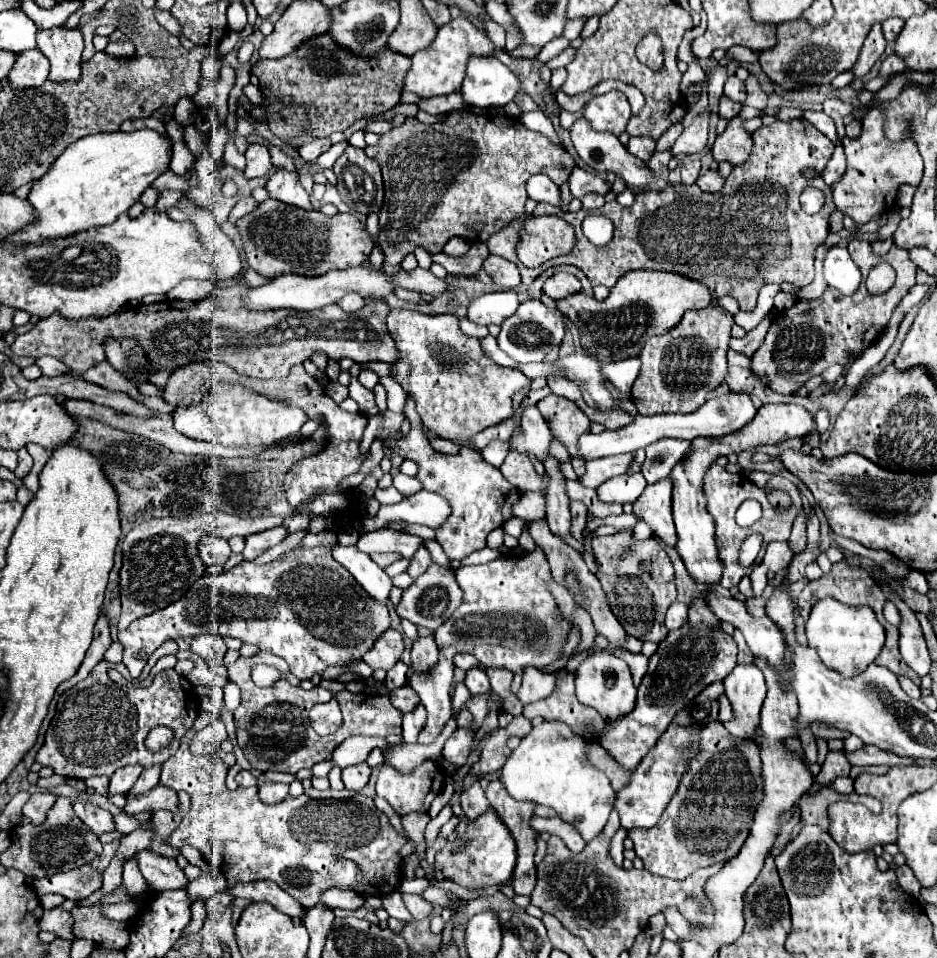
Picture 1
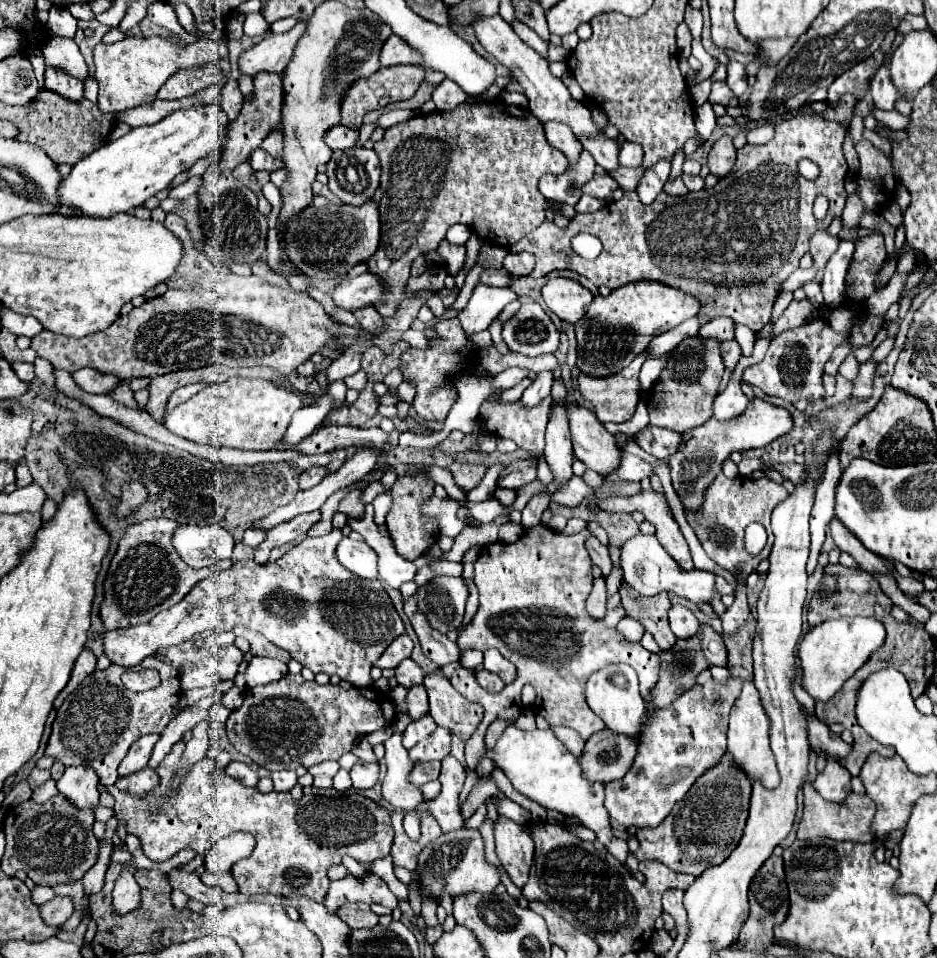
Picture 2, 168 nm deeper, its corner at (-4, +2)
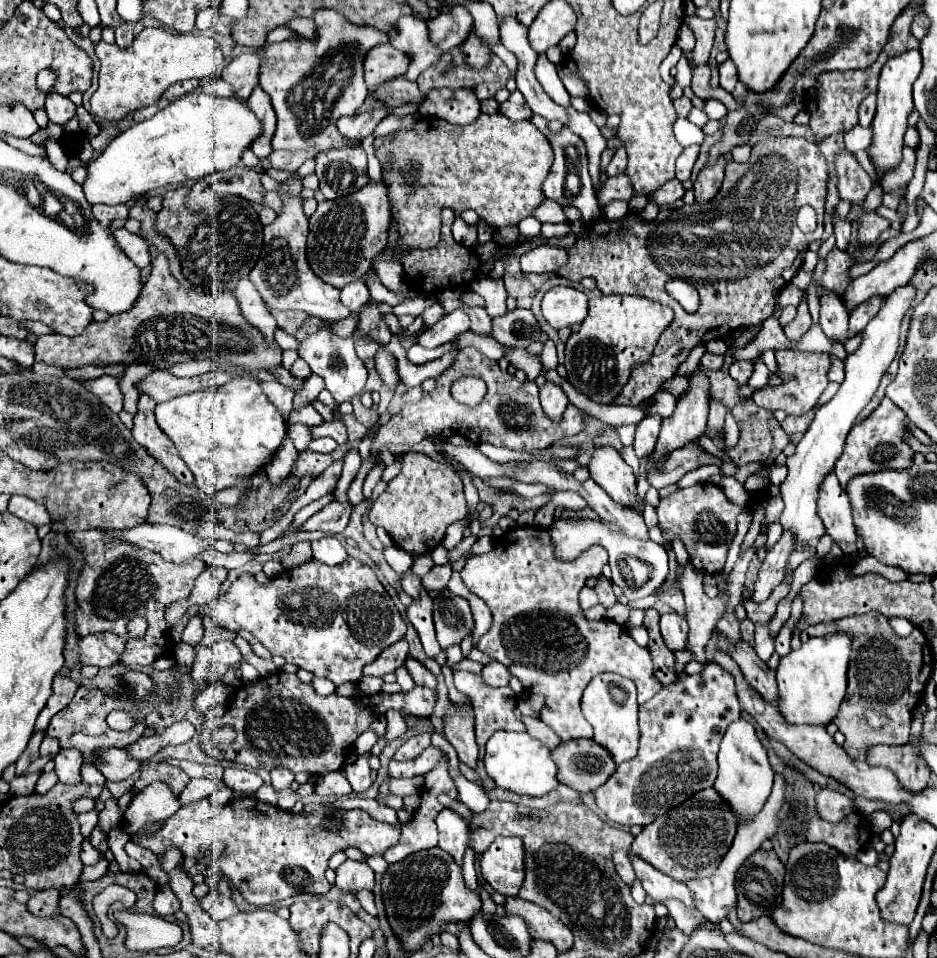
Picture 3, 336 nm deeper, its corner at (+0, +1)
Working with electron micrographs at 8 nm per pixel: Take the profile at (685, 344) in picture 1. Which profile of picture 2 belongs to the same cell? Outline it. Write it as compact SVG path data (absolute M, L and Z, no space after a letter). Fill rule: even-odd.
M693 336L693 338L685 338L671 350L671 354L667 356L665 368L661 370L661 376L657 378L653 390L647 396L651 426L671 428L671 430L683 434L711 418L711 404L719 392L719 382L725 372L719 346L721 346L721 342L717 338ZM671 378L675 380L679 390L671 390L671 386L669 388L661 386Z

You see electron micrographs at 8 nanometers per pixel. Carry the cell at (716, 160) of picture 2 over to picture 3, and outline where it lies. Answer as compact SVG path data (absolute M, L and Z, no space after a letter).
M721 157L715 167L711 169L703 169L699 175L697 175L697 181L693 183L693 191L695 191L695 203L697 205L703 205L703 203L709 203L717 191L721 189L721 183L723 183L723 171L725 171L725 159Z

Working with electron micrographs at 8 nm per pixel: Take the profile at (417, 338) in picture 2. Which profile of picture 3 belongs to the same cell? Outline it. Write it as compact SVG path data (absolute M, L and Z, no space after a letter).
M455 311L455 313L449 313L445 315L443 319L439 319L439 323L435 323L433 327L429 327L427 331L423 331L419 335L419 345L427 347L427 349L433 349L433 347L439 347L443 343L449 343L453 341L457 335L469 331L469 317L467 313L463 311Z

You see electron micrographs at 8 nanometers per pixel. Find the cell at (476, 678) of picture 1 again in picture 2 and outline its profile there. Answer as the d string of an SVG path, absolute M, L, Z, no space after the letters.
M485 668L477 670L477 672L475 672L475 678L477 678L477 682L479 682L485 690L489 690L489 692L499 692L499 690L505 686L497 674L487 672Z

